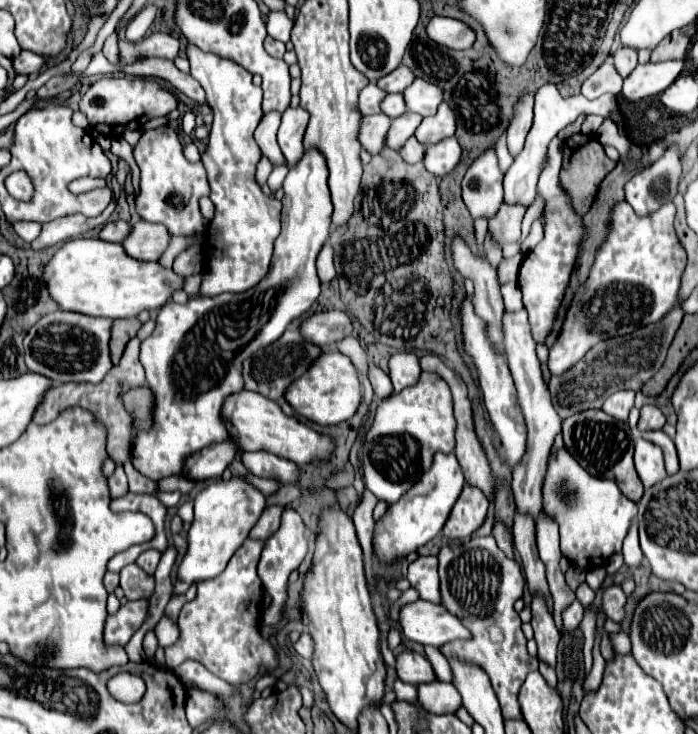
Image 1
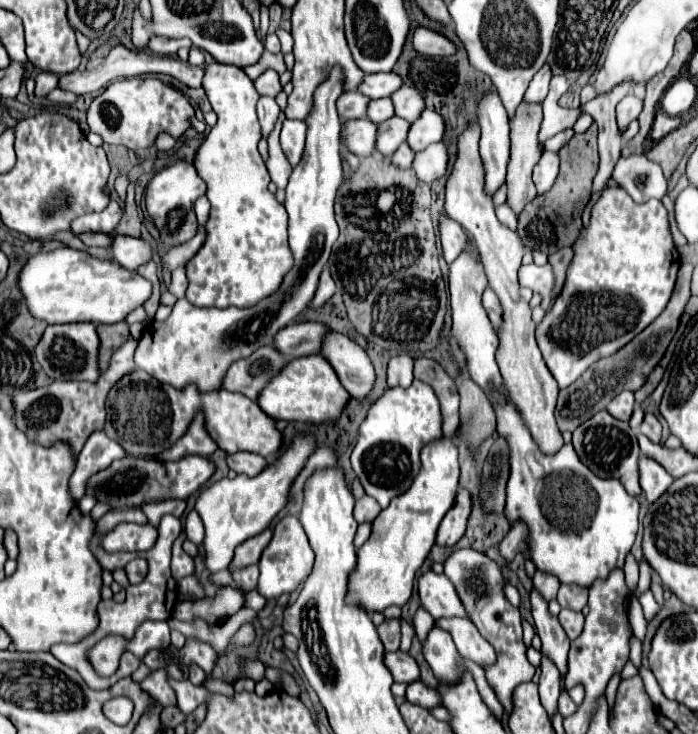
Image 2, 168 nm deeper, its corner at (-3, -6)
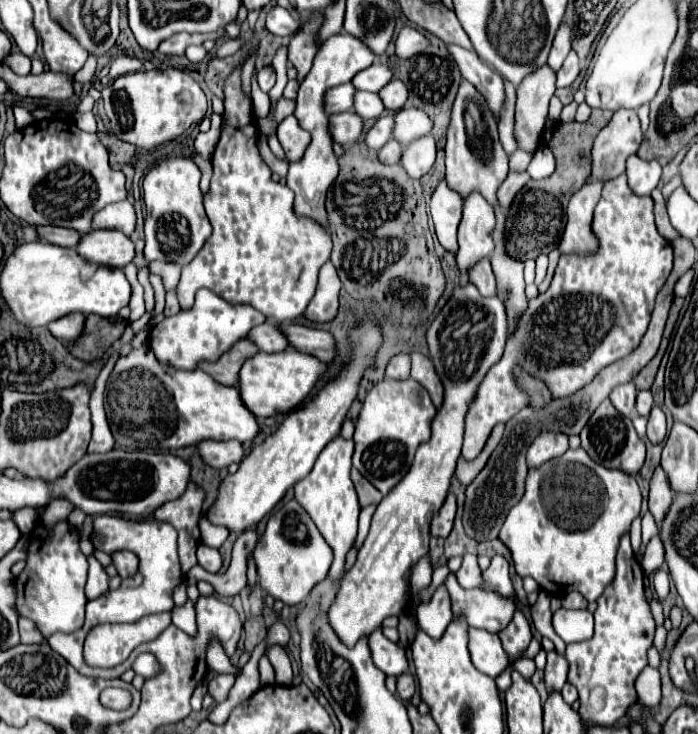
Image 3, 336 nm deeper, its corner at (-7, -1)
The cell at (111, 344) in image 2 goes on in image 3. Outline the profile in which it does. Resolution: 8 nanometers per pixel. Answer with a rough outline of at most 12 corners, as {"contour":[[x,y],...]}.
{"contour":[[85,317],[77,341],[61,341],[81,361],[101,359],[127,321]]}

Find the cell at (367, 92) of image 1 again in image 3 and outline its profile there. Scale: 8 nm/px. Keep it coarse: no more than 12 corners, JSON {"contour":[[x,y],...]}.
{"contour":[[337,85],[325,93],[325,113],[351,111],[355,87]]}

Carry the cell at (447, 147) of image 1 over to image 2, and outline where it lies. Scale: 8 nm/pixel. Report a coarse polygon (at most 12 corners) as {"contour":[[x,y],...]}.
{"contour":[[445,142],[417,152],[413,168],[427,184],[445,176],[449,152]]}

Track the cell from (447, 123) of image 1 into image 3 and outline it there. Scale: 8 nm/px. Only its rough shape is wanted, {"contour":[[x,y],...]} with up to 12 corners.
{"contour":[[421,109],[395,113],[393,139],[405,147],[429,135],[433,121]]}

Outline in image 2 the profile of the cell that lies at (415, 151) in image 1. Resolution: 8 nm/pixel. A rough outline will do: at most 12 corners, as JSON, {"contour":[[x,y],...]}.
{"contour":[[401,144],[393,154],[393,164],[399,168],[411,168],[413,150]]}

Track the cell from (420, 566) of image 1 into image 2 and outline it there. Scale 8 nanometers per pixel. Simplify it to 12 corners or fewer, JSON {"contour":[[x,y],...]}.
{"contour":[[421,574],[421,608],[433,618],[467,616],[453,584]]}

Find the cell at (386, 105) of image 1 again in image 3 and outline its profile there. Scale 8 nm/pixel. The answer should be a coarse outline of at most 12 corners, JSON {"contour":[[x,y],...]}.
{"contour":[[357,91],[353,109],[363,119],[385,111],[379,95]]}

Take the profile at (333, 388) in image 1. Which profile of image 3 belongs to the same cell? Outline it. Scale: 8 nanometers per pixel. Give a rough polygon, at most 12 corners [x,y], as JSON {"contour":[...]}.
{"contour":[[295,349],[259,351],[237,389],[257,419],[303,403],[325,365]]}

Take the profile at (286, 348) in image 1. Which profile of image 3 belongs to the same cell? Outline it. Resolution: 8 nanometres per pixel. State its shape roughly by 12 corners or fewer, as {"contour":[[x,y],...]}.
{"contour":[[237,341],[215,363],[201,361],[197,369],[221,385],[237,385],[243,361],[259,349]]}

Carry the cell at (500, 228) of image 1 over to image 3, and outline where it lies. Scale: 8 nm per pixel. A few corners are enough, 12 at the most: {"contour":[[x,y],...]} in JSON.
{"contour":[[555,71],[529,73],[517,87],[515,135],[535,151],[545,127]]}

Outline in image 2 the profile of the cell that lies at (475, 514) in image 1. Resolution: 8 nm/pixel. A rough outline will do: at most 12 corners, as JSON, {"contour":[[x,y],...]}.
{"contour":[[461,488],[445,514],[439,546],[455,546],[471,516],[471,494]]}

